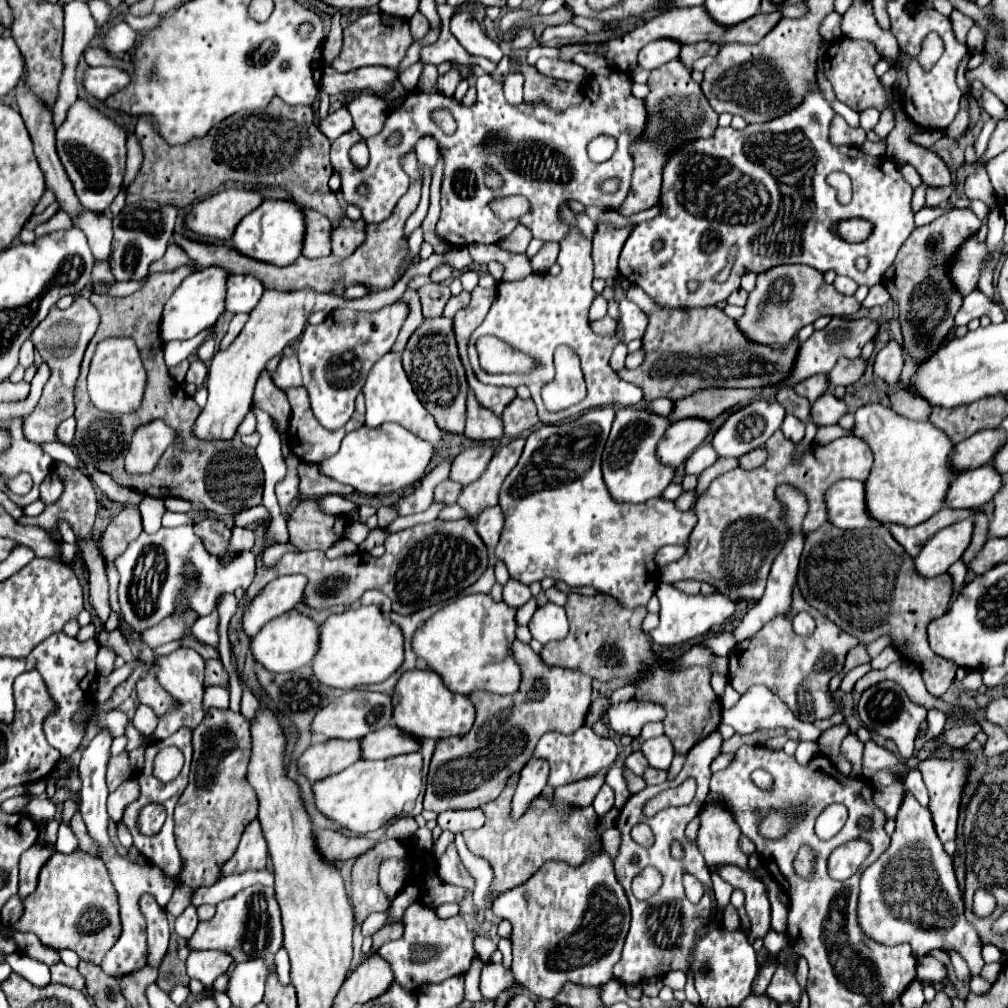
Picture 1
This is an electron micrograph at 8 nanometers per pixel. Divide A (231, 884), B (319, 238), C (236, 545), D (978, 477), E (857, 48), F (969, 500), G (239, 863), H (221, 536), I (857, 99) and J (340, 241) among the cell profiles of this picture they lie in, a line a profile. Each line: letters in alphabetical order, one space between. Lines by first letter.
A
B
C
D F
E I
G
H
J

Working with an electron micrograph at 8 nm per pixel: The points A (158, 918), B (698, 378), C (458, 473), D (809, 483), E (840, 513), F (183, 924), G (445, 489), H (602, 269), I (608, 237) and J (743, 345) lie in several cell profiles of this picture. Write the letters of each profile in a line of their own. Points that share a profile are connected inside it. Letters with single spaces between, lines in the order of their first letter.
A
B J
C
D
E
F
G
H I

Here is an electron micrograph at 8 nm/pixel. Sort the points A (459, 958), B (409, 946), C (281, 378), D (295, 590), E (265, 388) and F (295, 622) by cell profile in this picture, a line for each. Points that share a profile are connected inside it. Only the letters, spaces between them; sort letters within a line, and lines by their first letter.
A B
C
D
E
F

